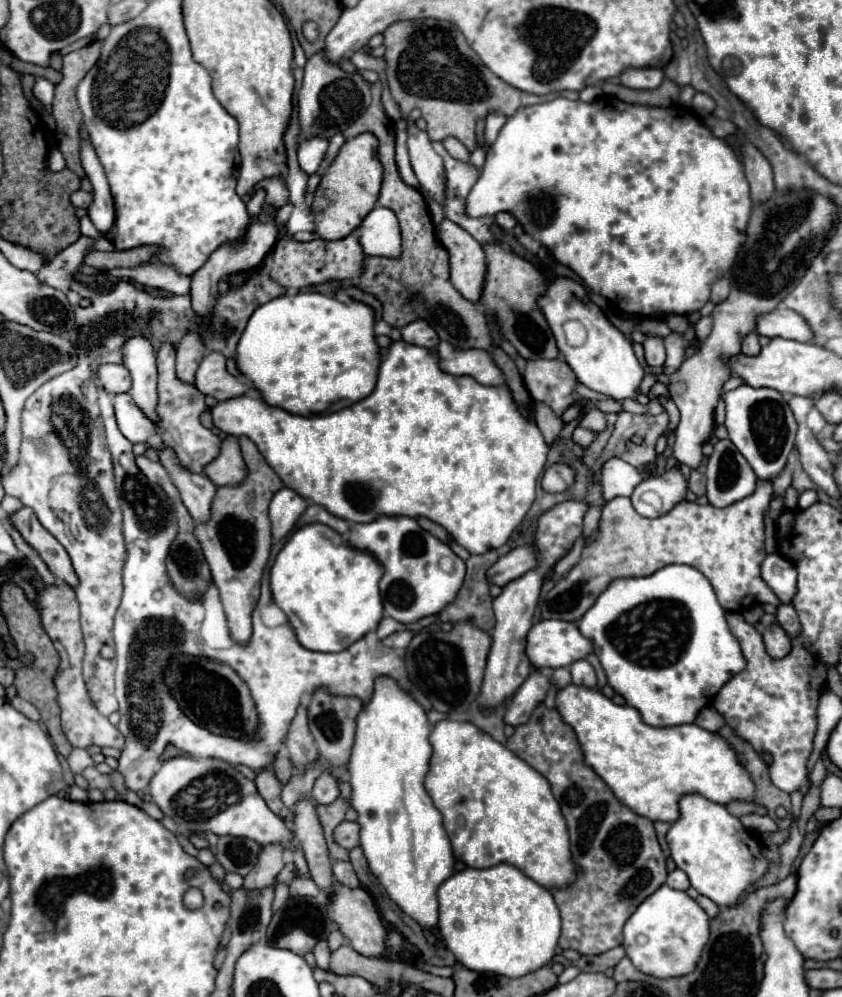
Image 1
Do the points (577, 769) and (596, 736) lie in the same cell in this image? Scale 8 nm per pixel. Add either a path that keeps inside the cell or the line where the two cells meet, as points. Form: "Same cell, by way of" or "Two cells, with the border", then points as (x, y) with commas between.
Two cells, with the border (556, 707), (561, 713), (563, 720), (573, 727), (584, 754), (585, 764), (593, 768), (625, 806), (631, 808), (639, 816), (642, 816)

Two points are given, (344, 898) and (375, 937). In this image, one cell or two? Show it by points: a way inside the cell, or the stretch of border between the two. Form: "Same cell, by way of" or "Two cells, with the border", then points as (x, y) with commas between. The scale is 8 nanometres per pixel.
Same cell, by way of (364, 917)

